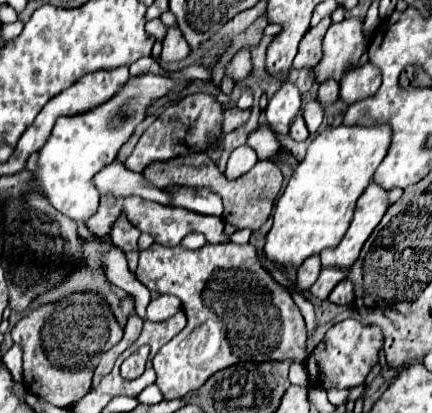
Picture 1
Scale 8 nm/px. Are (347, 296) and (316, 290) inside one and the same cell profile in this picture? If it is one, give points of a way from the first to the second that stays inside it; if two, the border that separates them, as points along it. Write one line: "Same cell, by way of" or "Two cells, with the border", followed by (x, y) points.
Two cells, with the border (328, 299), (330, 292), (332, 292), (332, 290), (342, 280), (345, 280), (347, 277), (349, 277)

